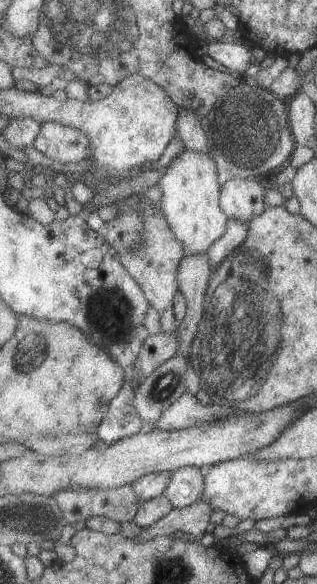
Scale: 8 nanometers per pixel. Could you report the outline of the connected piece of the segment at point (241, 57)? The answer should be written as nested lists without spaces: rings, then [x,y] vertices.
[[[210,41],[207,46],[209,56],[224,65],[224,67],[235,71],[237,76],[244,76],[246,69],[250,67],[250,59],[253,55],[251,50],[240,41]]]

